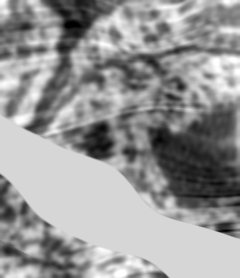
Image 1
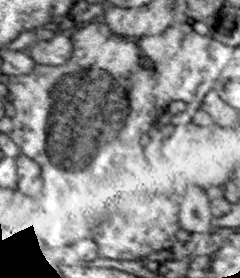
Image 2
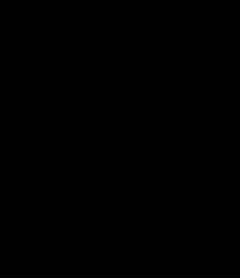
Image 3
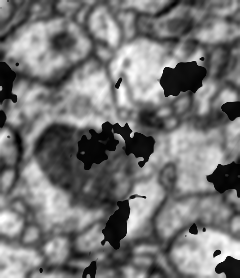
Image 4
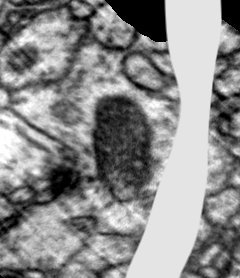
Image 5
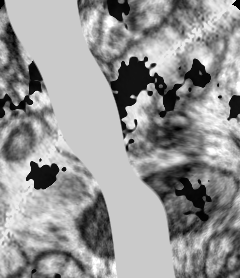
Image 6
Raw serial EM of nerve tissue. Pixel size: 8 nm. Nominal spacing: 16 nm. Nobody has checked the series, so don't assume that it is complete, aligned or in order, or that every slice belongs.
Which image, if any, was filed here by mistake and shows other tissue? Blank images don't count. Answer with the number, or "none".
1

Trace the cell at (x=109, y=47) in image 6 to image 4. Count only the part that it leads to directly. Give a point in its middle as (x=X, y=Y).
(x=174, y=23)

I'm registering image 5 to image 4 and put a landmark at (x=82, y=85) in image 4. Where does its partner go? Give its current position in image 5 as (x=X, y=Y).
(x=43, y=99)

